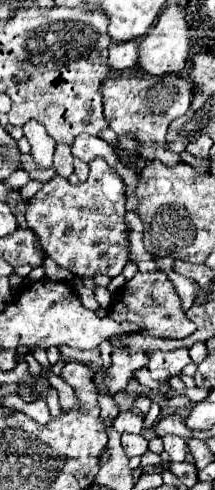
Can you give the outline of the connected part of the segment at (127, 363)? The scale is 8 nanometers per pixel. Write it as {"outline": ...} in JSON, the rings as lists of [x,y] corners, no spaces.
{"outline":[[[113,344],[113,364],[107,372],[107,376],[103,376],[103,372],[97,372],[95,376],[95,384],[103,384],[109,388],[109,394],[117,394],[121,390],[125,390],[127,382],[133,378],[135,370],[139,370],[141,366],[147,364],[147,354],[145,352],[129,352],[123,344]]]}

